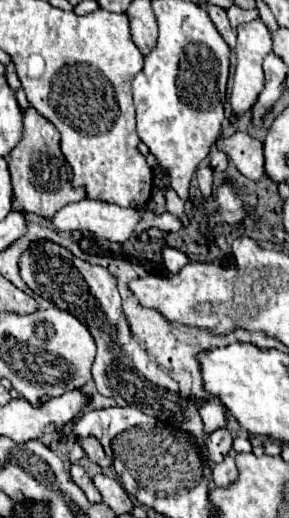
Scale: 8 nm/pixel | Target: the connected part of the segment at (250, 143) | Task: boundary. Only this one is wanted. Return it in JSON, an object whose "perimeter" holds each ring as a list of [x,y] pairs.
{"perimeter":[[[237,131],[231,137],[221,139],[219,149],[229,155],[229,159],[245,177],[259,181],[263,175],[263,143],[259,139]]]}

